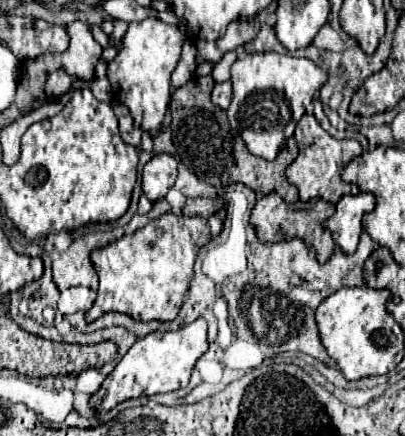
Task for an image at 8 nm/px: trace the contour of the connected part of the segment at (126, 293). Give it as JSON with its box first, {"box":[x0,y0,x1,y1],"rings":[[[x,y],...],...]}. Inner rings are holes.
{"box":[87,212,221,322],"rings":[[[167,212],[133,234],[95,248],[91,252],[93,266],[99,274],[99,290],[87,322],[97,320],[105,312],[123,312],[137,320],[173,320],[179,314],[183,298],[193,278],[193,262],[199,248],[221,230],[221,212],[209,218],[183,216]]]}

